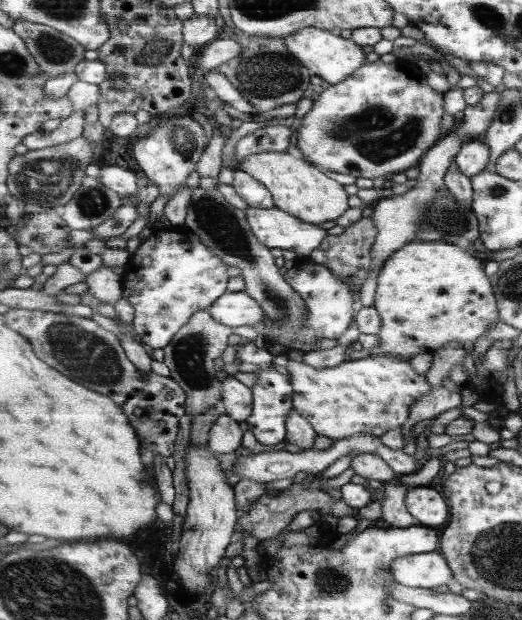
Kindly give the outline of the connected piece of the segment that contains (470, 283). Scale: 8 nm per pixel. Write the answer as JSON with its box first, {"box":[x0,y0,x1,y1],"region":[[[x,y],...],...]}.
{"box":[349,240,502,360],"region":[[[423,240],[409,243],[385,263],[378,282],[379,287],[374,305],[384,319],[384,327],[380,334],[381,344],[371,351],[365,348],[360,351],[351,349],[349,360],[365,359],[378,353],[393,354],[406,360],[417,357],[419,353],[433,354],[451,341],[475,343],[489,331],[491,325],[502,320],[498,296],[494,292],[494,280],[485,273],[485,263],[473,257],[469,250],[455,247],[454,243]]]}

